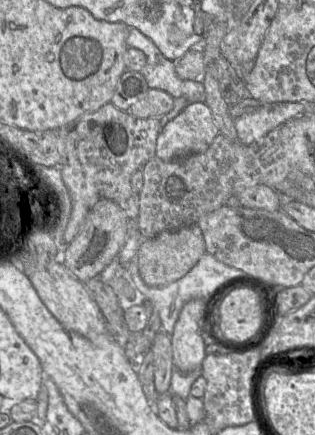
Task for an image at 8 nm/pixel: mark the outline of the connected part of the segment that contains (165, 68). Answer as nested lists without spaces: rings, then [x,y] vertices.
[[[129,28],[128,47],[137,48],[146,55],[146,65],[140,71],[148,87],[160,89],[174,98],[185,98],[188,103],[205,102],[204,85],[196,80],[183,80],[175,72],[175,63],[165,58],[154,42],[137,28]]]

